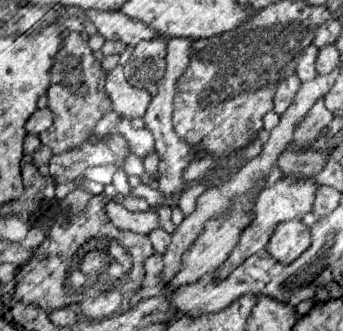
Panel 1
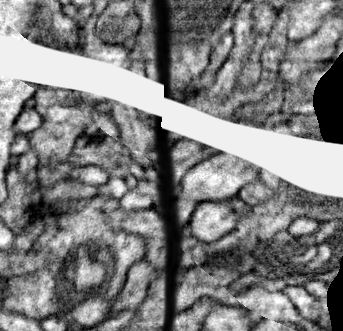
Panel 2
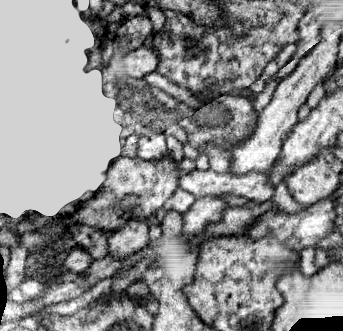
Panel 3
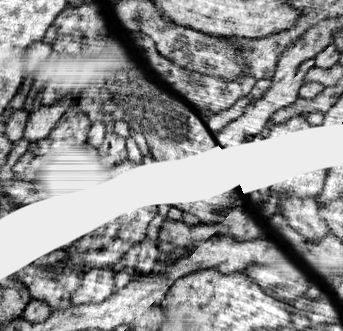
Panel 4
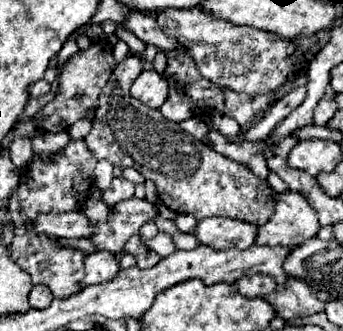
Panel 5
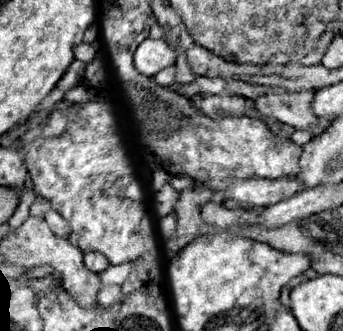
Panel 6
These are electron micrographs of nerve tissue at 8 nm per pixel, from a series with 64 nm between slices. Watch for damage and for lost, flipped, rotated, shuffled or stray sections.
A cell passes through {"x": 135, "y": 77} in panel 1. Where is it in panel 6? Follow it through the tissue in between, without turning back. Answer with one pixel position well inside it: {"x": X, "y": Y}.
{"x": 220, "y": 152}

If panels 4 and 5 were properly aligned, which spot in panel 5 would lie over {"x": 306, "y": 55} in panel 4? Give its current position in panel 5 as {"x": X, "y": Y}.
{"x": 333, "y": 56}

